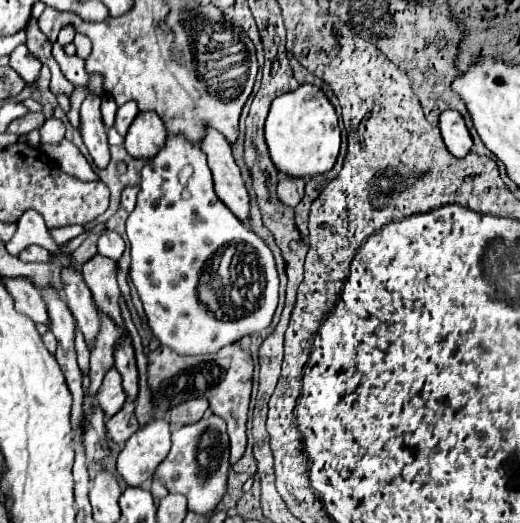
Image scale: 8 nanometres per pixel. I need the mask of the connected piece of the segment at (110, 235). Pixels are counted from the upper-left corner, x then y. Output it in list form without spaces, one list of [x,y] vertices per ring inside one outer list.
[[[106,230],[100,234],[98,238],[98,254],[106,256],[106,258],[112,258],[112,260],[118,260],[124,252],[124,240],[118,232],[114,230]]]

